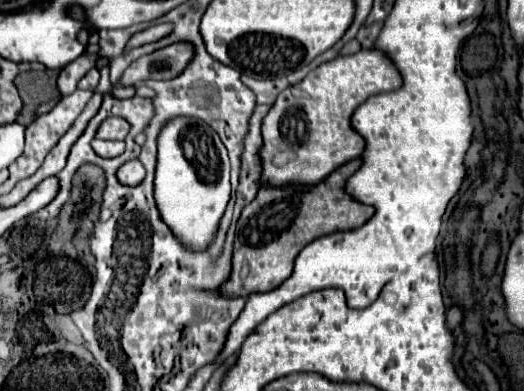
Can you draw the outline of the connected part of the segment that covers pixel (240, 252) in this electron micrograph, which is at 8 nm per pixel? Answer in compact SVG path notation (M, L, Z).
M359 158L351 160L315 186L261 188L255 200L243 208L241 218L237 222L231 274L219 288L221 296L247 298L255 292L269 292L291 276L295 256L309 242L331 232L345 232L363 226L375 210L371 206L355 202L351 196L345 194L345 182L359 166Z

